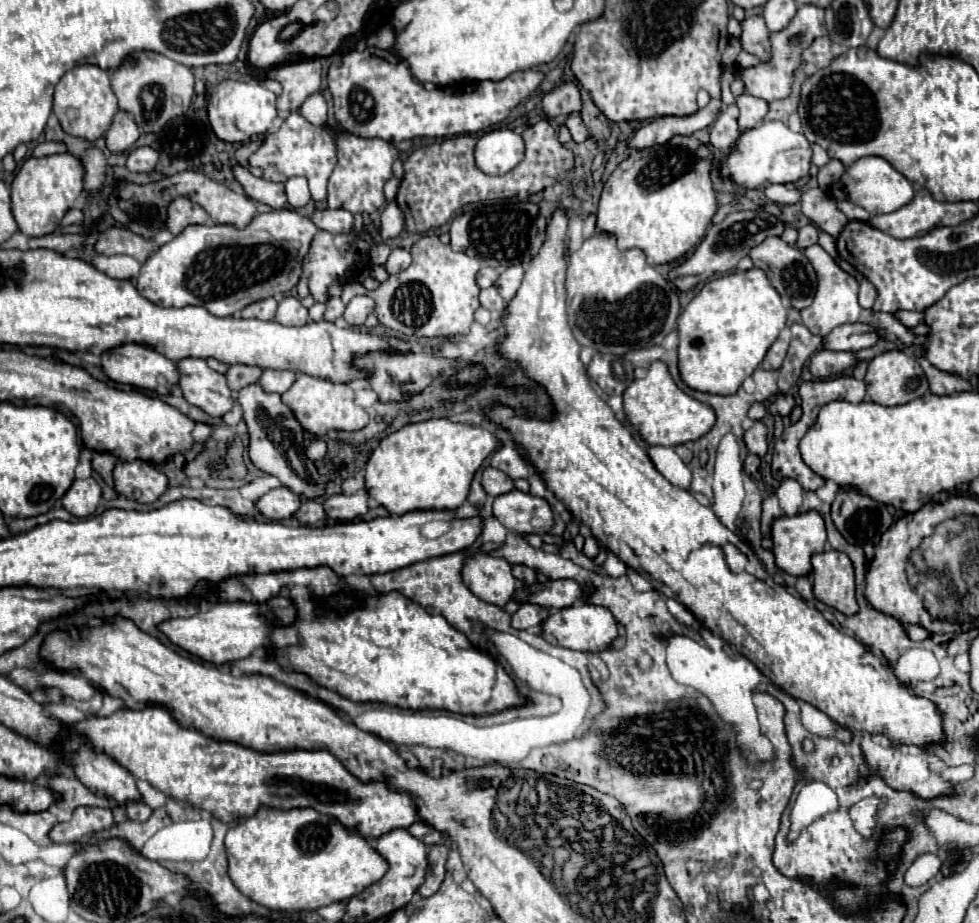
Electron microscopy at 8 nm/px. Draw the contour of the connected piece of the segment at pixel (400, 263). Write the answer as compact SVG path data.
M396 247L396 249L392 249L392 253L390 253L390 257L388 257L388 261L386 261L384 269L386 269L390 275L396 275L396 273L400 273L400 271L408 269L408 267L410 267L410 263L412 263L410 253L408 253L406 249Z

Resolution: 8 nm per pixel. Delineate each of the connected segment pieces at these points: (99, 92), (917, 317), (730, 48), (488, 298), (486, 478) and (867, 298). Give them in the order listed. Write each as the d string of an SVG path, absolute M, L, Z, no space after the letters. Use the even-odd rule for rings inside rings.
M78 65L70 69L54 89L54 115L62 129L72 137L82 137L90 143L104 137L118 111L116 95L110 87L110 73L96 65Z
M896 311L894 313L896 319L900 319L900 323L904 323L906 327L914 327L922 321L922 313L916 313L916 311Z
M731 38L722 55L723 65L724 66L733 65L741 50L742 47L739 40L736 38Z
M488 287L480 291L480 305L488 311L500 311L504 307L504 299L496 291L496 287Z
M486 467L482 473L482 487L490 497L498 497L510 493L514 489L514 481L494 467Z
M864 279L864 281L860 283L860 295L858 295L858 303L860 303L864 309L872 309L874 299L876 299L876 289L872 287L872 283L870 283L868 279Z

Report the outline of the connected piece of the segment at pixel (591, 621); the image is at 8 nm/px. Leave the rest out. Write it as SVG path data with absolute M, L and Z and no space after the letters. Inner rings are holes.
M576 603L576 605L564 607L560 611L554 611L542 623L542 633L552 635L558 641L560 647L574 649L574 651L584 651L584 653L606 651L620 637L618 623L616 623L614 615L606 607L598 607L598 605L592 605L592 603Z

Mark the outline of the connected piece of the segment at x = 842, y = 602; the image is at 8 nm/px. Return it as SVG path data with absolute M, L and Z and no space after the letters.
M828 549L812 557L812 567L816 599L844 615L856 615L860 607L854 595L854 567L848 555Z

